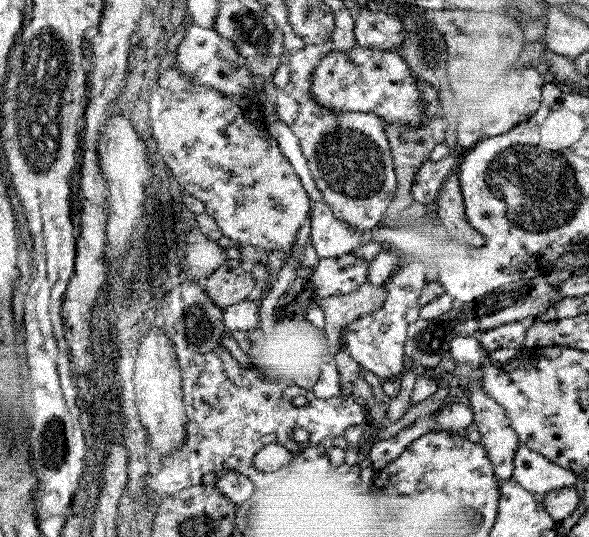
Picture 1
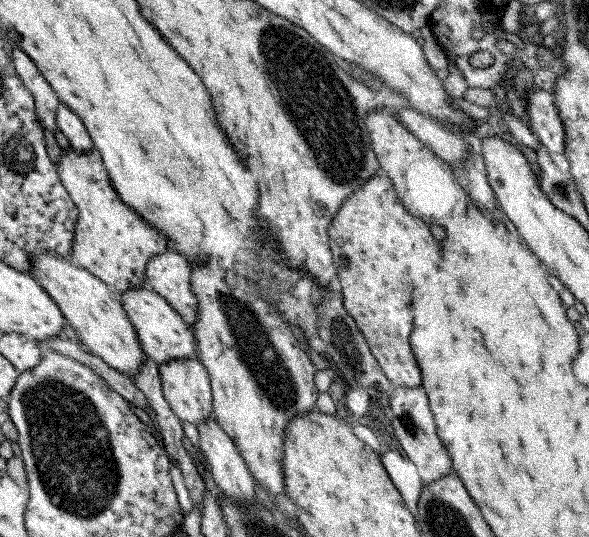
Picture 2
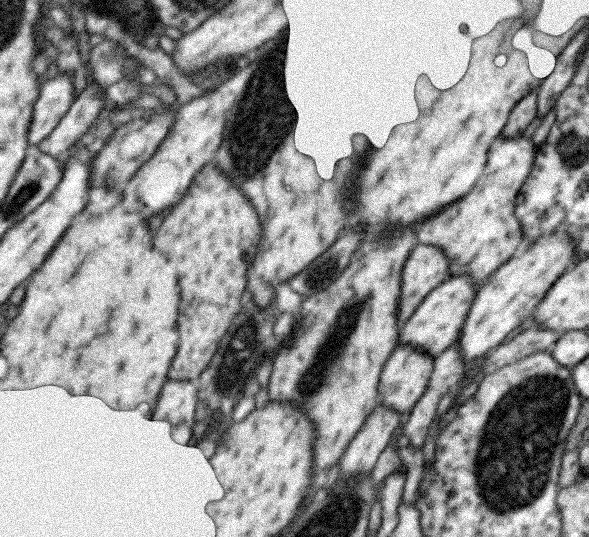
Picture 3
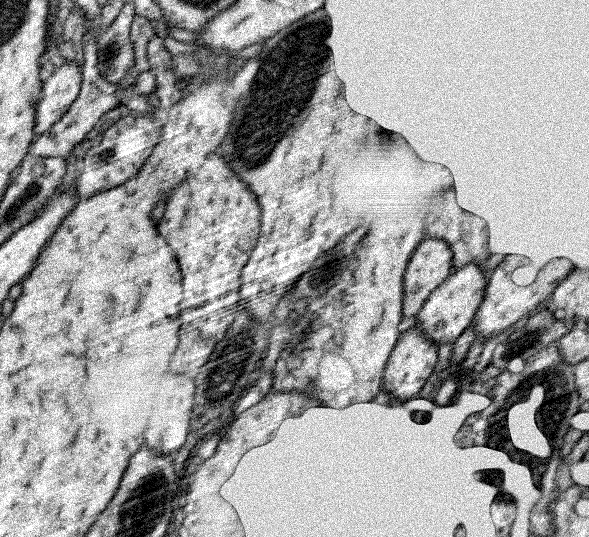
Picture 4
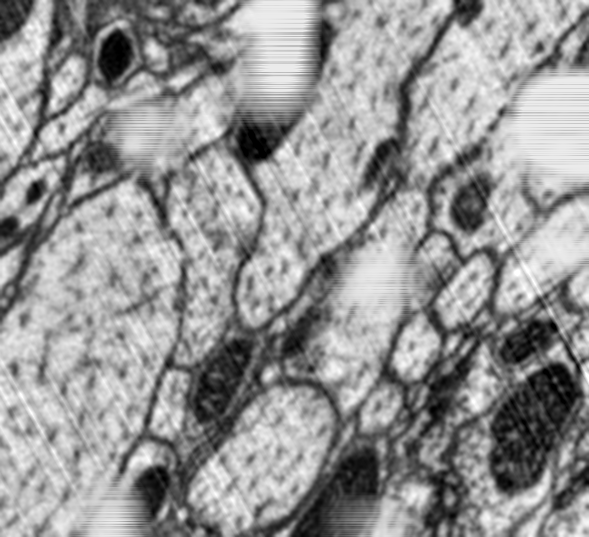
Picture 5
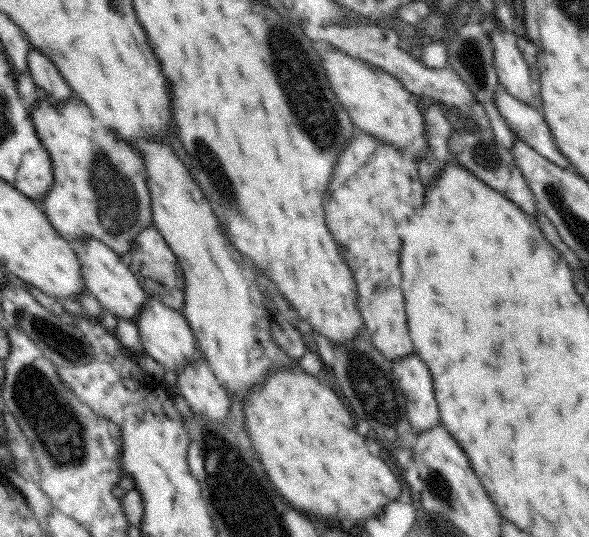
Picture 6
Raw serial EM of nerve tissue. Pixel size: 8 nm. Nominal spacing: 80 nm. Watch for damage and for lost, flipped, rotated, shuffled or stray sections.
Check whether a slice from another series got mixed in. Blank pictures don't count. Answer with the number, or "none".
1

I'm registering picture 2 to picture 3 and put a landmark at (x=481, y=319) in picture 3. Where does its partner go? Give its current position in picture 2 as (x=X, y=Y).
(x=107, y=319)

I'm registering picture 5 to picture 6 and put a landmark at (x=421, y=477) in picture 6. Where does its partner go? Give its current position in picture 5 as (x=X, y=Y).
(x=167, y=477)

